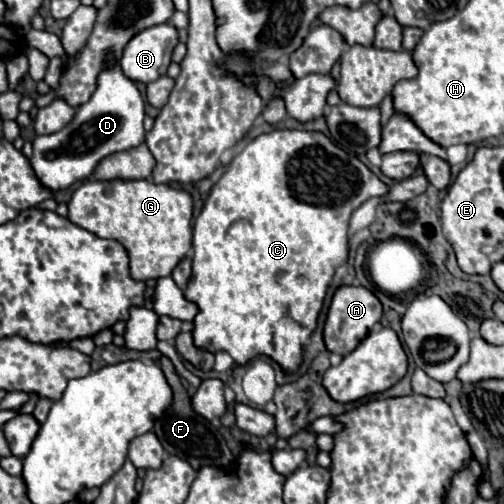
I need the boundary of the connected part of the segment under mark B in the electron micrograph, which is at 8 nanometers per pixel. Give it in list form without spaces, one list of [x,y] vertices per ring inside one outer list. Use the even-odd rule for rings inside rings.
[[[170,22],[142,30],[124,48],[124,56],[120,60],[124,76],[142,84],[158,80],[166,74],[176,44],[178,32]]]

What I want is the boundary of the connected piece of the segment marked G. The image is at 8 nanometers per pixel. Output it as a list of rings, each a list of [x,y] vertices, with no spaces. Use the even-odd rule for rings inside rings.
[[[88,180],[68,202],[68,220],[98,238],[118,240],[130,258],[134,280],[170,276],[192,248],[192,198],[188,192],[148,180]]]

